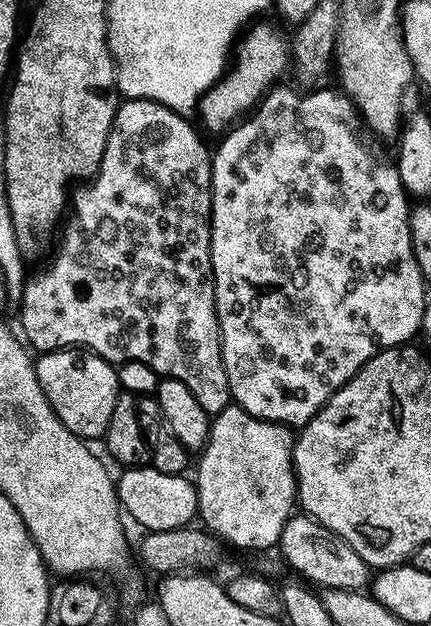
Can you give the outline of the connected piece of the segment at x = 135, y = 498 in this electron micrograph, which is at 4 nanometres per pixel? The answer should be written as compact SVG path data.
M150 464L134 466L123 471L118 478L118 497L123 513L128 514L145 531L182 529L198 514L198 496L195 485L187 482L184 474L158 472Z

